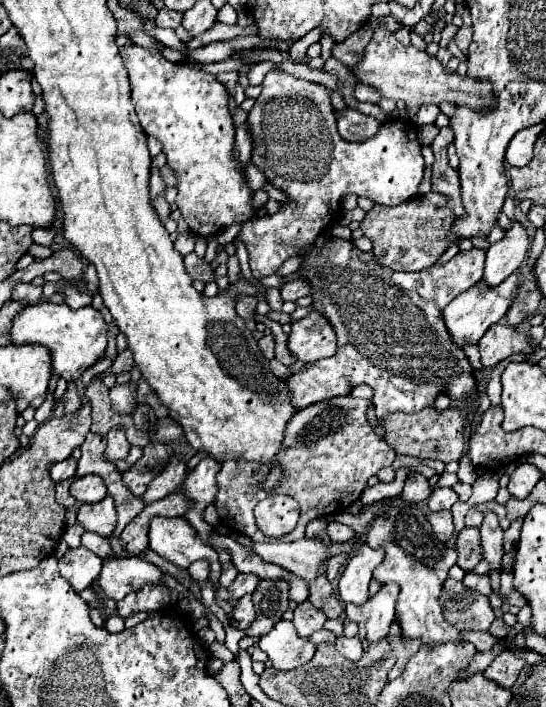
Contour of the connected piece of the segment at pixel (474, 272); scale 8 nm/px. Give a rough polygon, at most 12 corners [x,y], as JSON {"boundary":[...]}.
{"boundary":[[351,240],[305,252],[333,358],[287,378],[291,404],[373,388],[377,416],[447,390],[475,398],[443,308],[485,250],[393,272]]}

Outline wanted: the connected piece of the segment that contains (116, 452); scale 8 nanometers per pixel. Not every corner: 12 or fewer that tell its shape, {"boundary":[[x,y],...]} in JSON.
{"boundary":[[123,428],[109,434],[105,458],[117,462],[127,458],[131,444]]}

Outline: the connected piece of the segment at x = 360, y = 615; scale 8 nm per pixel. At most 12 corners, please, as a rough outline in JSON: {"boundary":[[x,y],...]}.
{"boundary":[[389,582],[363,606],[347,604],[351,622],[367,640],[389,634],[399,586]]}

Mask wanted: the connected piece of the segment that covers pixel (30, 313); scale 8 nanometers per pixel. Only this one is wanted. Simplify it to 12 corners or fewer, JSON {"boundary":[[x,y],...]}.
{"boundary":[[27,306],[15,344],[35,342],[75,382],[105,356],[109,324],[93,306]]}

